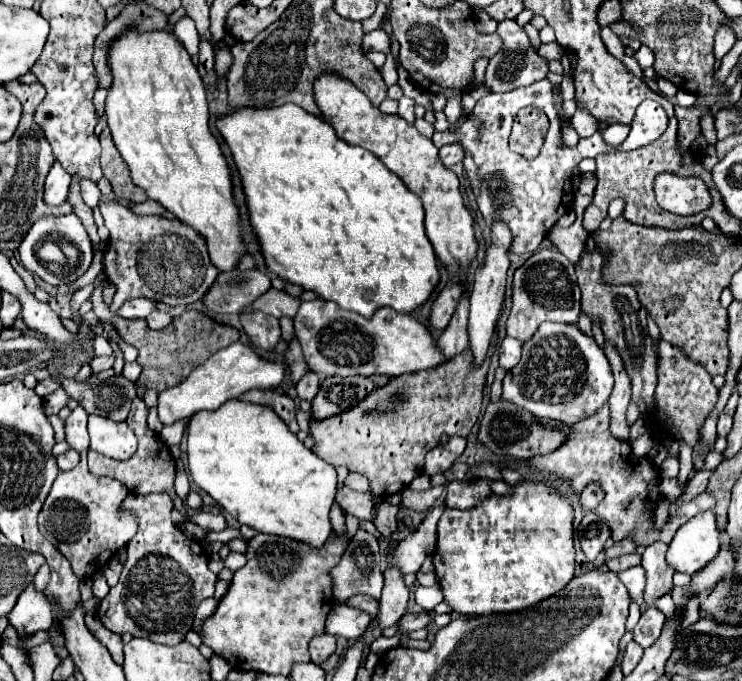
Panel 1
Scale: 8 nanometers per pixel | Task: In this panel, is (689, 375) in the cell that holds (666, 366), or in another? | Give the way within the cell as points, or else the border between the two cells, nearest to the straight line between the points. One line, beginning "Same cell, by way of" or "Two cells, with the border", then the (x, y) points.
Same cell, by way of (678, 374)

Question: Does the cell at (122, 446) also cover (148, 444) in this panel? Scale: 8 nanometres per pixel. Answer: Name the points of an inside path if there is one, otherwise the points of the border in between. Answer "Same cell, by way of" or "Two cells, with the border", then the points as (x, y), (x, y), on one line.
Two cells, with the border (89, 449), (113, 460), (125, 461), (132, 458), (138, 448), (138, 438), (133, 430), (129, 428), (126, 421)

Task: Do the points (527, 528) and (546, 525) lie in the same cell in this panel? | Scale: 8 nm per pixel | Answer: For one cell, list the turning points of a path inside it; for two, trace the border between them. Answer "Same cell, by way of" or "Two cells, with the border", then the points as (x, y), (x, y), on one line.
Same cell, by way of (536, 523)

